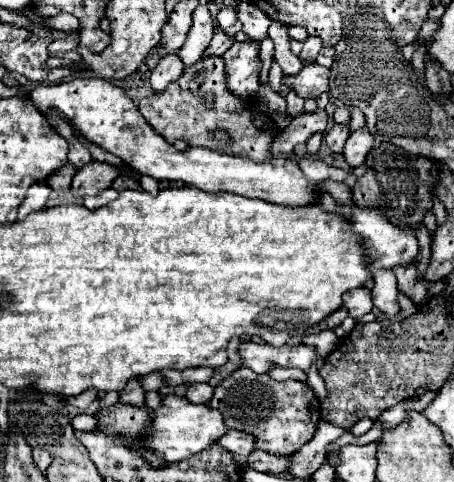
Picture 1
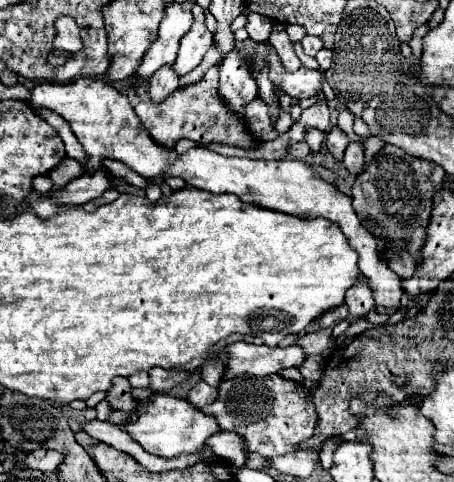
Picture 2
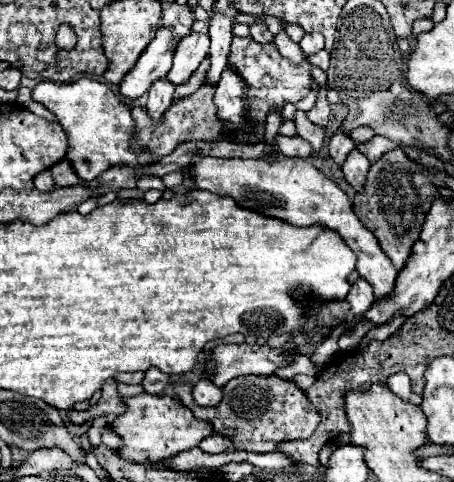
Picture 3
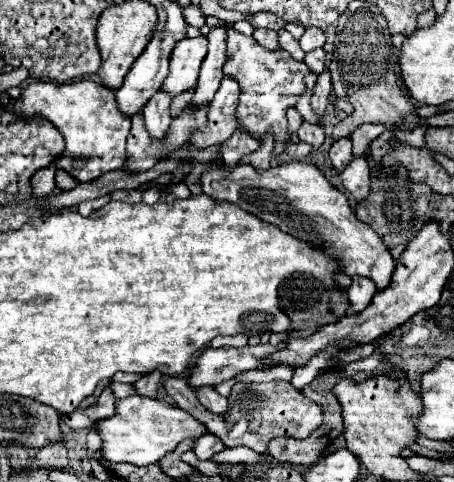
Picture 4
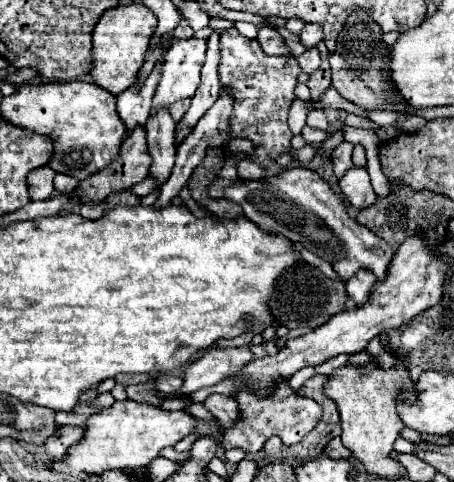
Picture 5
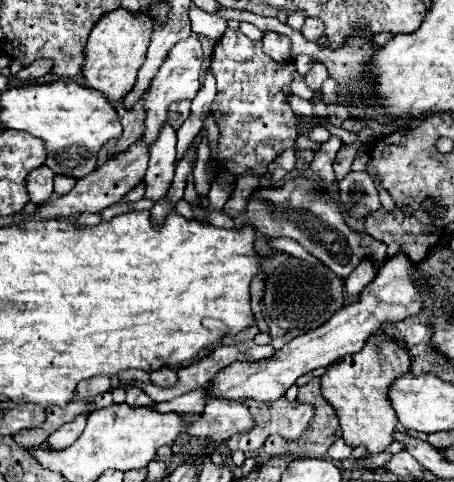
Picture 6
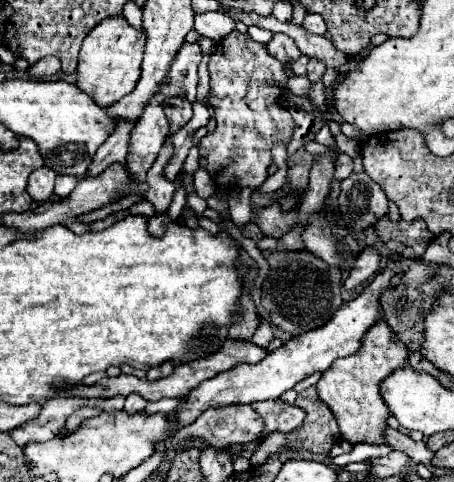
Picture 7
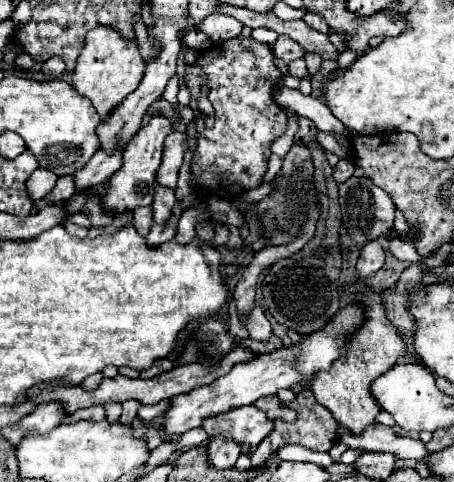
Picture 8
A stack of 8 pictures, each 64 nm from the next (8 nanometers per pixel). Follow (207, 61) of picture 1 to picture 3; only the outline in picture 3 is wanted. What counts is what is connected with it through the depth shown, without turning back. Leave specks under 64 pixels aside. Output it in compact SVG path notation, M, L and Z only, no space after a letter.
M208 82L208 84L202 84L194 94L190 94L186 98L180 98L180 100L174 100L172 106L164 112L164 118L162 118L160 124L154 124L154 120L150 118L146 108L134 106L132 108L132 118L136 120L136 128L138 128L136 136L140 136L142 144L148 150L152 150L156 160L166 156L166 154L172 154L172 150L180 142L186 142L186 140L228 140L228 142L236 142L238 140L236 132L226 130L224 120L220 120L218 114L216 114L214 92L216 92L216 84Z

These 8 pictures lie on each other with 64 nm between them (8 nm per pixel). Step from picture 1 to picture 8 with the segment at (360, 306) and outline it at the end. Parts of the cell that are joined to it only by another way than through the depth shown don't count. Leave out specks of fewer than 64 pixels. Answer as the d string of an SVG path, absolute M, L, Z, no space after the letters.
M376 240L368 242L360 252L360 258L358 258L358 264L356 264L356 276L358 278L372 276L382 266L384 266L384 248Z

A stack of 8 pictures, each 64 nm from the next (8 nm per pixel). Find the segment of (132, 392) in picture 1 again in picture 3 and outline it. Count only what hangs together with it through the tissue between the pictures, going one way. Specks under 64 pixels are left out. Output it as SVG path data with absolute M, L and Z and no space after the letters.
M112 378L112 380L108 380L108 384L104 384L100 402L96 406L84 410L84 412L72 410L70 412L70 420L74 424L82 424L82 422L92 420L92 418L96 418L100 414L114 414L114 416L118 416L118 414L124 414L124 412L126 412L126 402L124 402L124 398L118 392L118 382Z

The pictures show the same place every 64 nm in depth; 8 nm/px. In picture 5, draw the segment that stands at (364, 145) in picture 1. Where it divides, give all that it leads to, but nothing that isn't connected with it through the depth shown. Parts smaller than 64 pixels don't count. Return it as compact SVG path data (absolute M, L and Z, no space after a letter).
M352 166L340 178L340 188L342 188L342 194L346 196L346 204L354 206L354 210L366 208L366 206L374 204L374 200L376 200L368 170L364 166Z

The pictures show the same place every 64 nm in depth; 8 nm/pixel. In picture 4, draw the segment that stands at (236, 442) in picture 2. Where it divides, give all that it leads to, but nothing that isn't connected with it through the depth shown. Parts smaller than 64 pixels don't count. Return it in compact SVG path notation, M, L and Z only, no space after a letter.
M208 434L208 436L202 436L200 440L196 440L196 444L194 444L194 454L200 458L200 460L208 460L212 454L216 454L216 452L222 452L226 446L224 446L224 442L218 438L218 436L212 436L212 434Z

